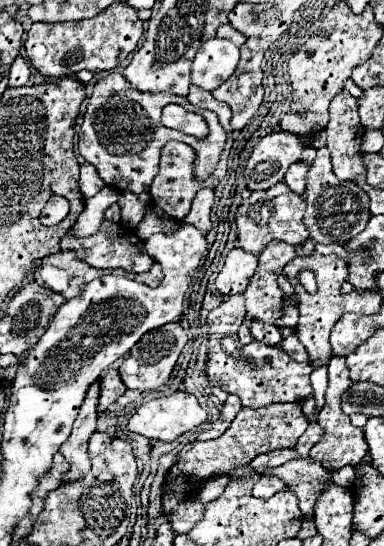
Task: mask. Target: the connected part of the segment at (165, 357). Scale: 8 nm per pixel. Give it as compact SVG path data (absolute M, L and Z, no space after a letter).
M170 322L168 326L150 330L150 334L142 336L142 342L138 342L138 346L134 346L134 350L130 350L130 354L120 364L120 376L122 376L122 382L126 384L126 388L140 390L140 392L144 392L144 390L154 392L160 386L164 386L166 380L170 378L172 368L186 342L188 342L188 336L180 322Z

